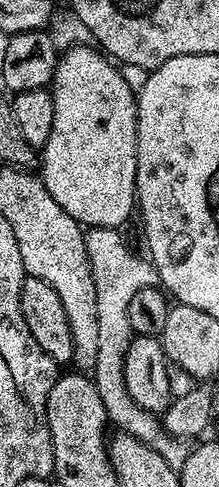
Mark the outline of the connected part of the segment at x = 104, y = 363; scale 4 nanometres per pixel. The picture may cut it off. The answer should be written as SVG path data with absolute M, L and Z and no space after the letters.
M89 228L84 234L86 255L89 257L94 287L97 289L98 309L98 355L97 362L90 370L90 376L98 387L98 395L106 407L109 422L119 432L134 435L134 439L158 451L158 455L162 455L162 459L166 459L170 467L180 470L188 458L189 446L184 446L187 444L181 438L172 436L164 428L164 422L157 414L140 407L130 395L130 391L126 391L124 364L126 351L130 351L134 336L128 318L130 299L134 299L135 293L142 287L160 285L160 276L156 274L151 260L132 254L132 249L124 242L122 233L119 228Z

